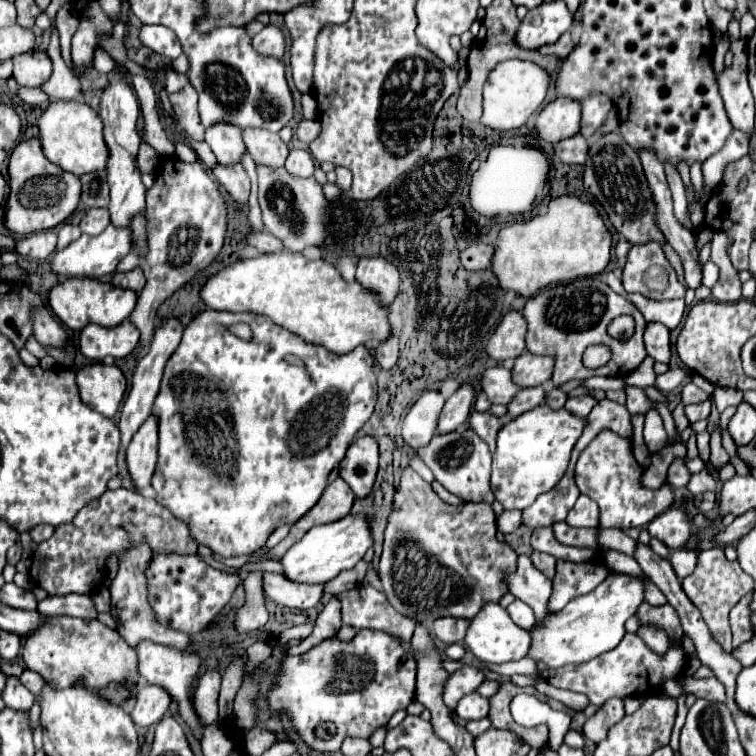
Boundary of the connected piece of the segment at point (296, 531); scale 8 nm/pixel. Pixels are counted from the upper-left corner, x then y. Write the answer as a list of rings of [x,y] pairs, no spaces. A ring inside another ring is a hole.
[[[337,477],[325,491],[323,497],[315,503],[315,509],[311,509],[311,513],[305,513],[305,517],[301,517],[289,531],[289,535],[277,545],[273,547],[267,557],[283,557],[285,551],[295,545],[311,527],[315,525],[323,525],[323,523],[333,523],[339,521],[341,517],[349,515],[351,507],[355,503],[355,495],[351,493],[351,489],[345,485],[345,481],[341,477]]]

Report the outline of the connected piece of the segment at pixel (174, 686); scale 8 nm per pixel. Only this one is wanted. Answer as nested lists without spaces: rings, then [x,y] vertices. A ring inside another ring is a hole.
[[[143,641],[135,651],[139,655],[139,673],[141,673],[141,677],[145,681],[149,681],[153,685],[159,685],[159,687],[163,687],[163,689],[169,691],[169,695],[179,703],[181,717],[193,729],[195,739],[201,739],[201,723],[199,723],[199,717],[193,711],[193,703],[189,699],[189,689],[191,689],[195,677],[199,675],[201,659],[195,653],[191,653],[191,651],[177,653],[171,647],[163,647],[163,645],[157,645],[157,643],[151,643],[151,641]]]

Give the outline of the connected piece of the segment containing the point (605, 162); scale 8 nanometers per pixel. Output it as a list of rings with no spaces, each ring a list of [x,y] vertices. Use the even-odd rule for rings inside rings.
[[[607,133],[589,147],[587,163],[585,163],[585,189],[601,203],[601,207],[605,209],[615,231],[621,233],[631,245],[639,245],[639,243],[647,243],[647,241],[659,241],[665,256],[677,273],[677,279],[681,283],[685,283],[683,265],[679,261],[679,255],[673,253],[673,249],[671,249],[670,254],[670,245],[655,225],[655,205],[653,205],[653,197],[649,193],[647,179],[643,175],[639,155],[637,155],[635,149],[631,149],[623,141],[623,137],[619,133]]]

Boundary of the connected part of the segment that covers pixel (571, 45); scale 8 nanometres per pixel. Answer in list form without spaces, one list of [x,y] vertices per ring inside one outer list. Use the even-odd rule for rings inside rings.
[[[563,33],[563,37],[559,37],[559,41],[557,43],[553,43],[553,45],[543,45],[541,49],[539,49],[539,53],[541,55],[555,55],[559,61],[565,61],[573,51],[575,51],[575,41],[571,39],[571,35],[569,33]]]

